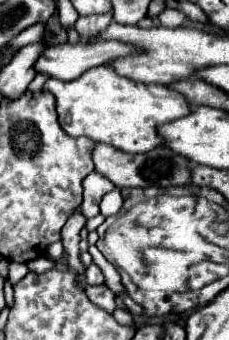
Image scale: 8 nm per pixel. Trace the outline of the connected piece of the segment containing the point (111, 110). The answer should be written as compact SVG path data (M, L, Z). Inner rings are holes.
M108 64L92 68L70 82L50 78L44 84L44 90L56 96L58 120L66 134L74 138L88 136L94 142L104 142L130 154L142 154L162 146L164 138L158 134L158 126L192 112L192 106L178 94L178 90L160 84L134 82L114 72Z

